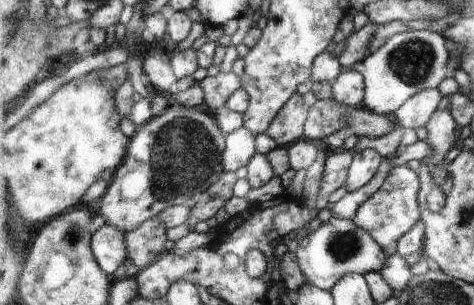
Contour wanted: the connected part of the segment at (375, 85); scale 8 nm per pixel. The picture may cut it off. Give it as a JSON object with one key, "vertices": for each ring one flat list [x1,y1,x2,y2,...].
{"vertices":[[413,30,407,34,399,34,388,40,376,53,371,53,362,63,354,68,365,75,366,99,364,106,373,112,394,116,395,113,416,94,427,89,437,89,445,78,452,76,449,68,452,62,451,52,447,48,447,38,437,31]]}

